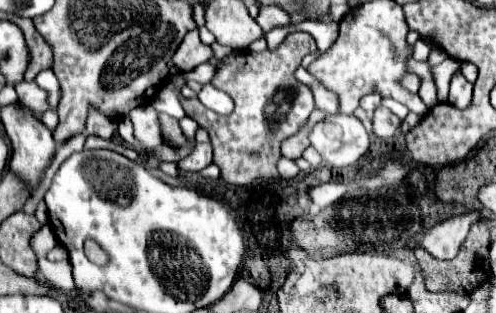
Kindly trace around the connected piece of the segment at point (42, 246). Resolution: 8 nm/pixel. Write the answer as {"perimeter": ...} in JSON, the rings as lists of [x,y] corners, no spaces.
{"perimeter":[[[49,224],[41,226],[41,230],[33,236],[33,250],[37,252],[39,262],[47,262],[45,254],[47,254],[55,244],[57,244],[57,236],[53,234],[51,226],[49,226]]]}

